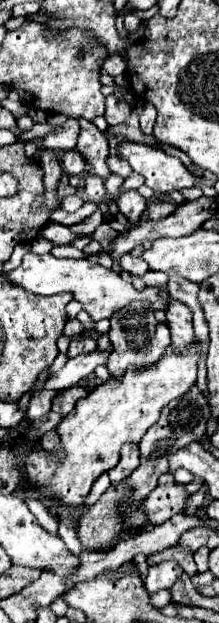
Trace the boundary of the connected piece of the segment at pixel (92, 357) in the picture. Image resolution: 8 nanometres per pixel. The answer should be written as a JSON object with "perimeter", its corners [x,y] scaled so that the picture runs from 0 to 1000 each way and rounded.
{"perimeter":[[[406,567],[406,570],[361,570],[342,576],[315,576],[306,586],[260,596],[251,602],[233,602],[205,612],[215,624],[306,624],[352,618],[370,608],[388,608],[397,602],[416,602],[434,596],[443,586],[479,586],[489,579],[489,567]]]}

